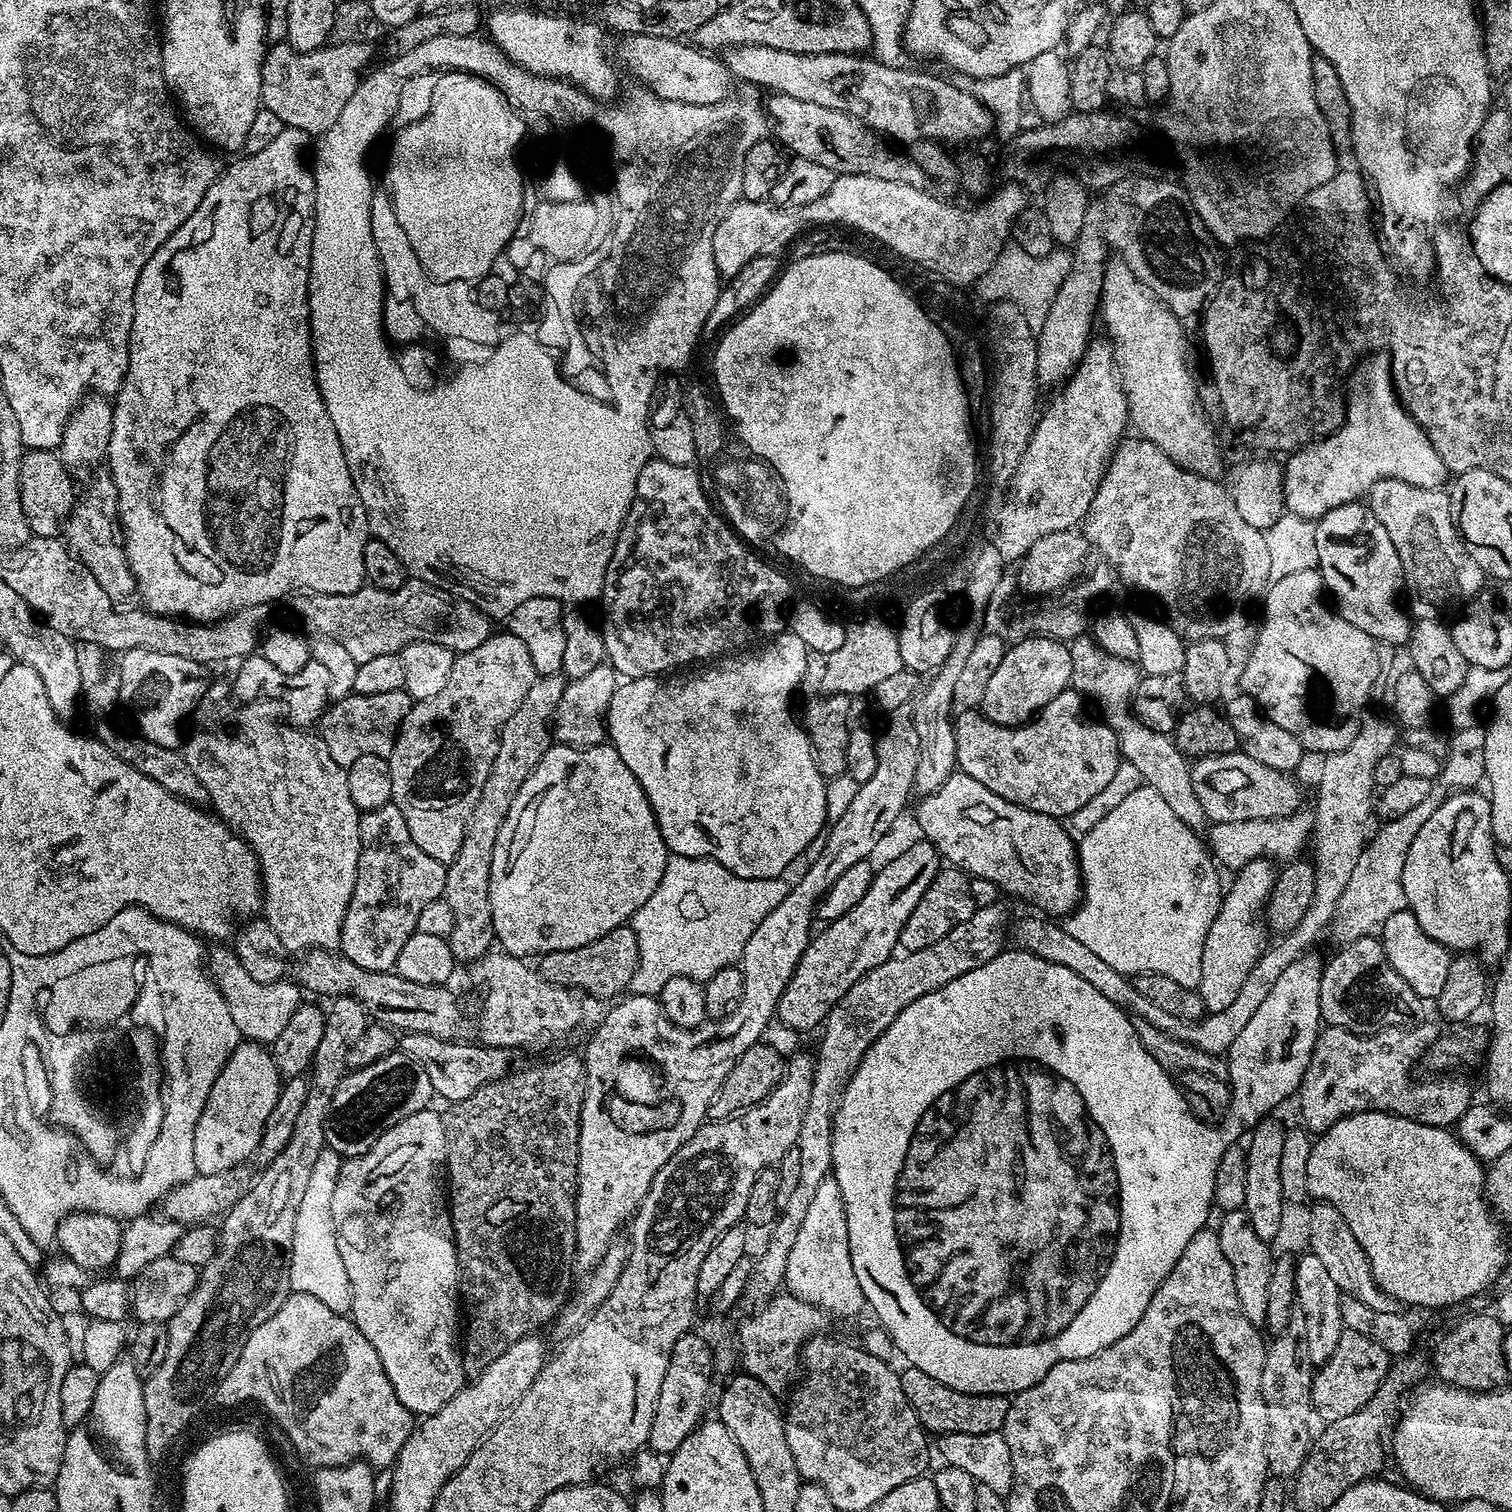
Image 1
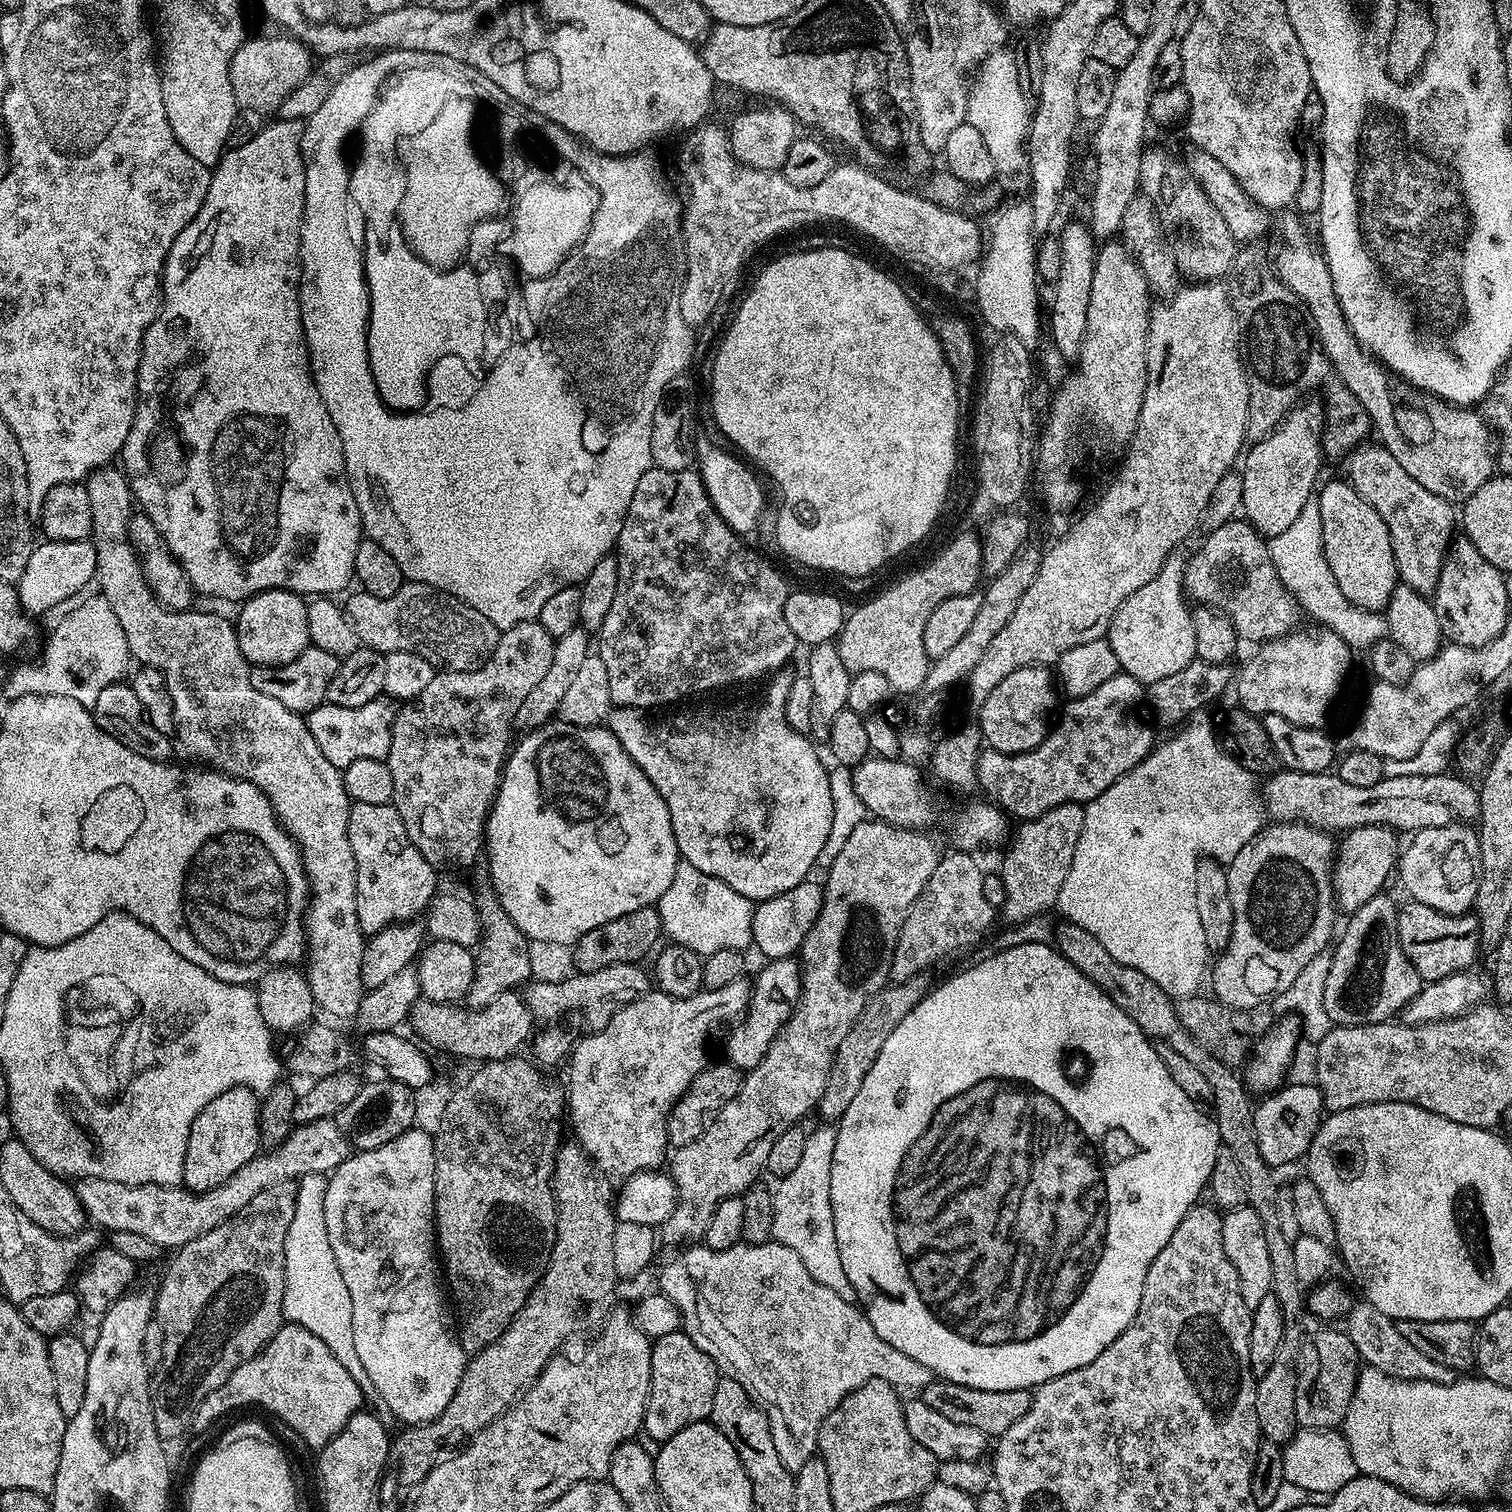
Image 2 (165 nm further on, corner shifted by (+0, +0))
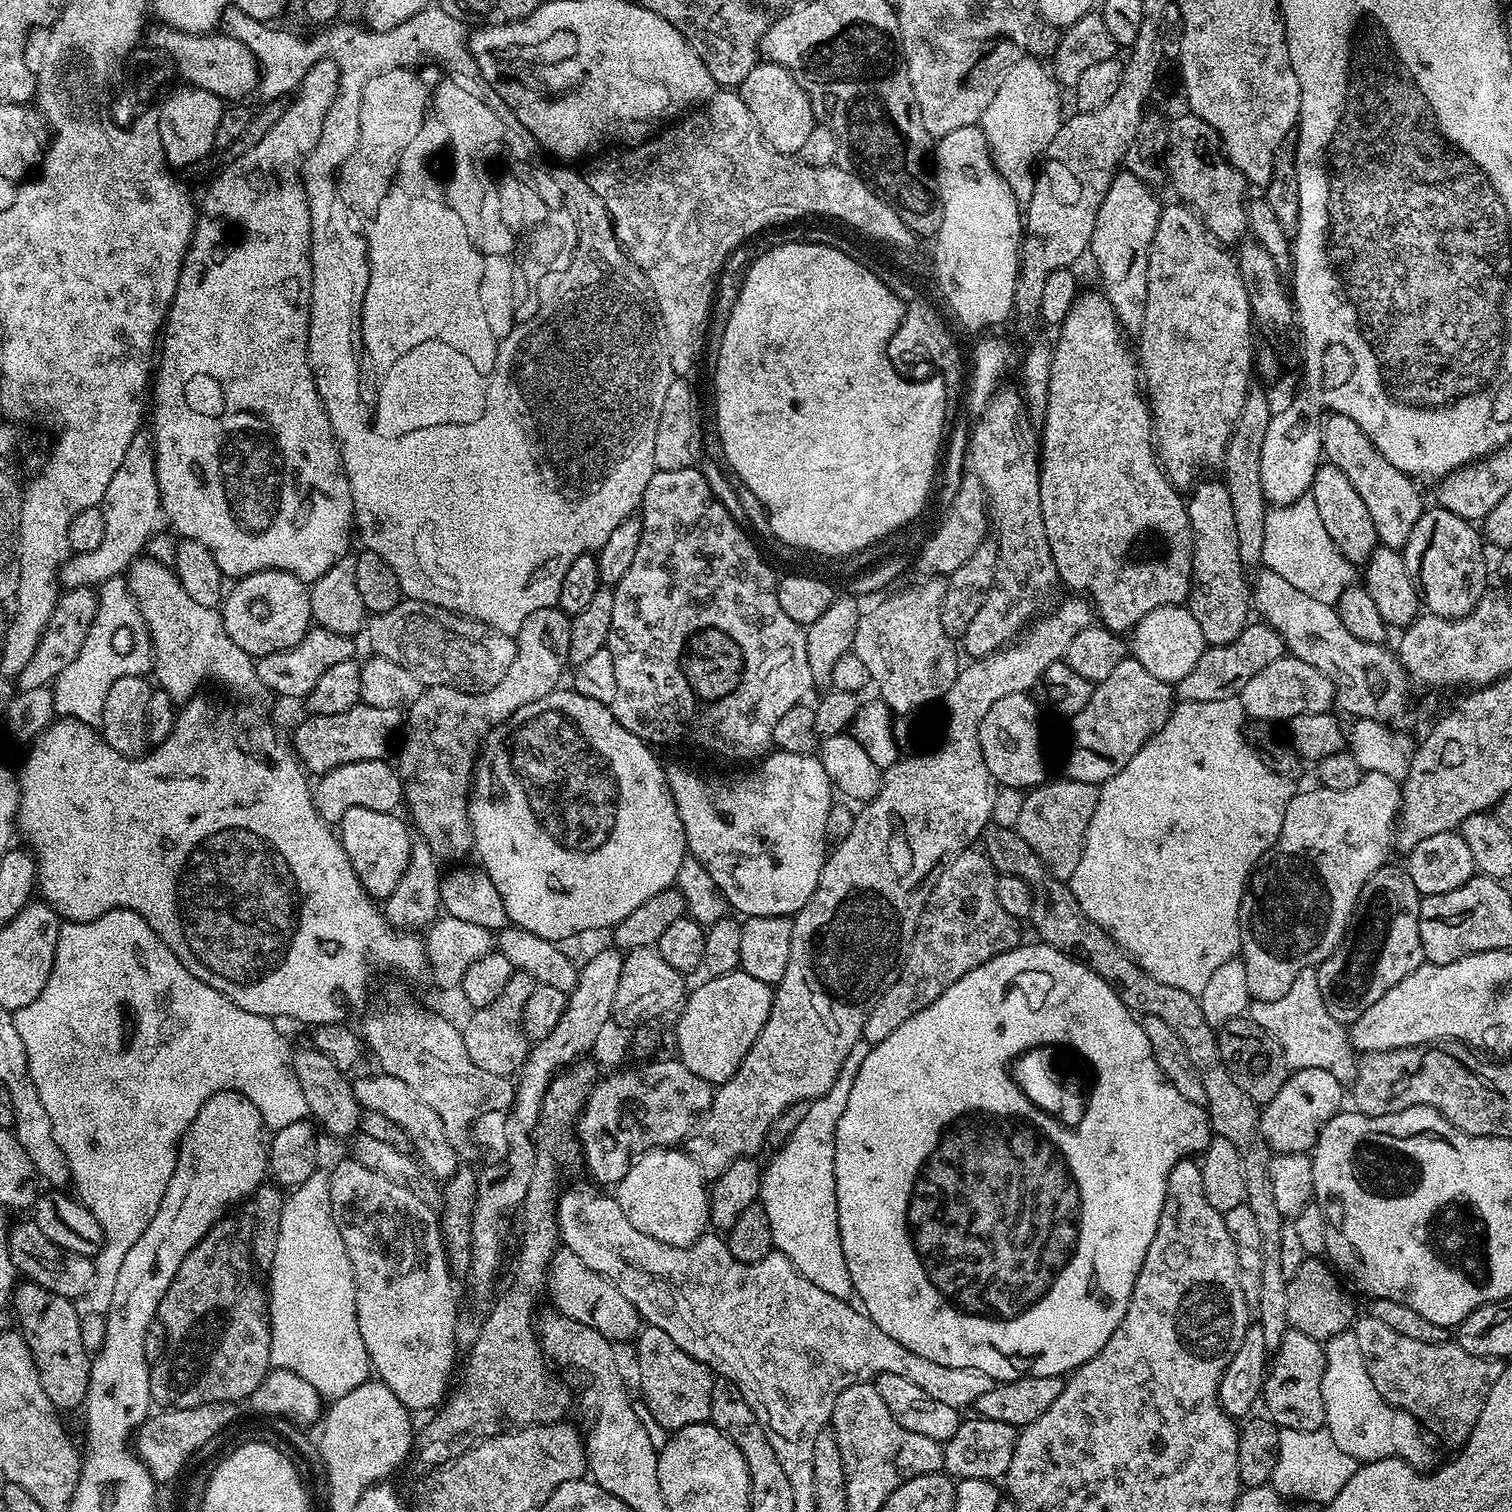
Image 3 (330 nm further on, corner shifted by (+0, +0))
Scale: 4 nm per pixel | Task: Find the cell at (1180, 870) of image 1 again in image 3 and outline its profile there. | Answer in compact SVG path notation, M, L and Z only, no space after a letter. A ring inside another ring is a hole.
M1231 696L1222 702L1186 702L1180 700L1168 715L1168 721L1159 728L1150 739L1110 778L1099 785L1100 797L1094 806L1094 818L1090 818L1088 833L1084 839L1082 858L1078 858L1078 866L1074 870L1070 887L1076 905L1094 922L1097 928L1110 934L1114 942L1128 953L1132 960L1150 978L1158 978L1158 982L1166 982L1166 986L1178 986L1178 990L1186 990L1186 994L1199 997L1207 980L1222 966L1222 962L1237 959L1240 950L1240 903L1244 890L1248 887L1254 866L1263 861L1264 856L1274 846L1278 834L1282 830L1282 818L1286 818L1286 806L1290 806L1290 798L1294 794L1289 777L1281 776L1275 767L1263 764L1256 757L1254 749L1248 745L1244 737L1246 717L1239 696Z

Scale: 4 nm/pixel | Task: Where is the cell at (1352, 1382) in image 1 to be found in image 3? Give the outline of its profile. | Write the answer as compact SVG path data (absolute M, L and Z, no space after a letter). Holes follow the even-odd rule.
M1289 1327L1282 1342L1274 1349L1268 1377L1264 1379L1262 1404L1268 1407L1267 1419L1273 1420L1279 1429L1321 1431L1325 1427L1322 1402L1323 1373L1324 1344Z

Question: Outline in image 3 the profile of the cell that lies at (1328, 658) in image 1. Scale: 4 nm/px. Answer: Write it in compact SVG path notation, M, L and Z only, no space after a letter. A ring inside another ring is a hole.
M1285 654L1278 657L1266 670L1258 670L1250 682L1240 691L1240 701L1245 717L1256 720L1293 720L1298 714L1318 714L1333 707L1332 683L1322 670L1302 662L1297 656Z

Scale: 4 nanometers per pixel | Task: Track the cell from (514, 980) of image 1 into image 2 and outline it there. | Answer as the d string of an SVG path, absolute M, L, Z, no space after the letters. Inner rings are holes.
M619 964L618 966L606 966L606 970L594 970L593 972L576 972L566 977L564 981L555 978L549 980L533 979L523 989L524 1001L528 1003L533 1017L537 1021L560 1022L563 1016L571 1012L580 1012L584 1019L585 1029L588 1032L600 1032L626 1005L642 998L647 992L653 991L654 980L647 967L635 964Z

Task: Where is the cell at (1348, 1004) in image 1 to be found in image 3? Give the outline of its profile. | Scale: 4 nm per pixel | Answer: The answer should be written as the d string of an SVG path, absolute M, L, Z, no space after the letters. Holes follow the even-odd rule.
M1385 866L1362 886L1348 929L1340 944L1316 968L1318 988L1326 1008L1342 1025L1351 1025L1386 990L1414 974L1425 963L1422 938L1418 934L1421 894L1403 867Z

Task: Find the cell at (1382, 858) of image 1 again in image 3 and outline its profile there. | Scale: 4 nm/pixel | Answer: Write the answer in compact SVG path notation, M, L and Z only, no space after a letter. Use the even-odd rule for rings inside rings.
M1316 969L1300 971L1293 986L1280 999L1252 1000L1248 1016L1282 1046L1289 1069L1326 1070L1345 1086L1356 1080L1357 1061L1347 1027L1330 1014L1322 1001Z

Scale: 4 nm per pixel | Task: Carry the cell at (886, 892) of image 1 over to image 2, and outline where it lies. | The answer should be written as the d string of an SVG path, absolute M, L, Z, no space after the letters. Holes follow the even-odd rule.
M796 958L786 960L769 960L763 965L765 968L757 974L756 980L751 981L752 996L748 1000L748 1007L744 1009L742 1018L727 1029L728 1041L724 1044L727 1063L735 1068L747 1070L758 1066L772 1045L772 1039L780 1032L780 1027L791 1018L796 1003L800 1001L800 961Z

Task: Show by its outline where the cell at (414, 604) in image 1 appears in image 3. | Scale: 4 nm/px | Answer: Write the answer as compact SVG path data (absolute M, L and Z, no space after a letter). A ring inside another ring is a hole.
M401 599L394 610L375 613L367 621L366 636L371 651L377 656L385 656L410 671L417 673L421 685L433 688L434 686L450 686L461 688L464 692L485 692L490 686L498 686L506 670L510 670L510 662L514 662L516 653L515 639L502 634L489 624L480 620L472 620L469 616L460 616L456 612L447 612L444 608L430 606L430 602Z

